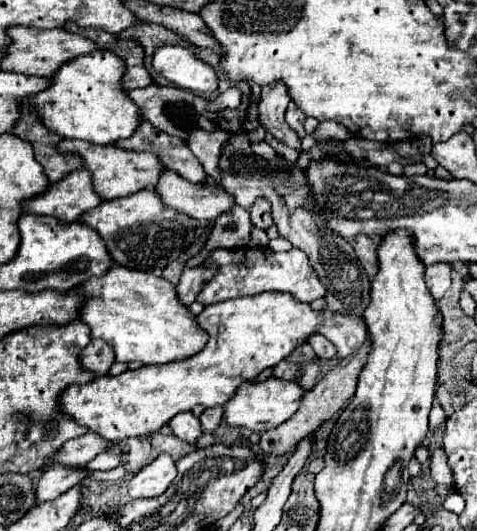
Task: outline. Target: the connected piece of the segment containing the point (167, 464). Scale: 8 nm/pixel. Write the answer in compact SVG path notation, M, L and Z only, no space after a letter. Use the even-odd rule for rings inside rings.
M158 455L150 465L142 467L128 483L128 493L132 499L158 497L176 477L176 465L170 455Z

